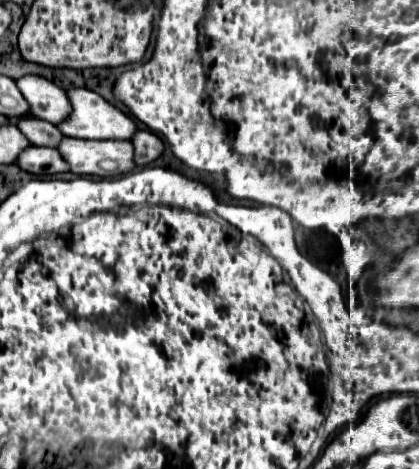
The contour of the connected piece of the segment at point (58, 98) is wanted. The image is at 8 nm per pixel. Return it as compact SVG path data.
M24 76L16 80L16 84L24 98L30 102L32 116L52 124L60 124L72 114L72 104L66 90L58 88L54 82L40 76Z

